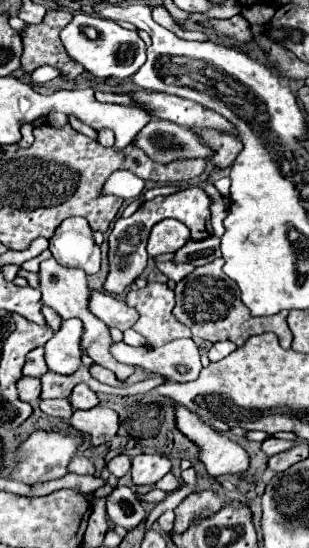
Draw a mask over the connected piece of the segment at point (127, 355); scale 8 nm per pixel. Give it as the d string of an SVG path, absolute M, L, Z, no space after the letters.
M172 340L160 348L132 348L124 342L112 346L112 354L118 362L140 366L148 372L168 376L176 382L196 380L202 362L194 340Z

